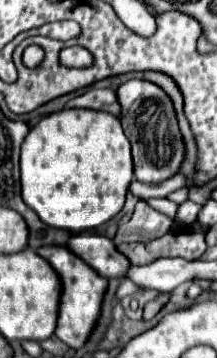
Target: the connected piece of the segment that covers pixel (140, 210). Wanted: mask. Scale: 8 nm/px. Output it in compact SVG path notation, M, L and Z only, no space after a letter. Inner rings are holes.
M139 199L131 221L125 225L119 225L113 241L117 245L125 241L151 241L151 239L165 235L169 227L171 227L171 219L167 215L149 207L145 199Z

